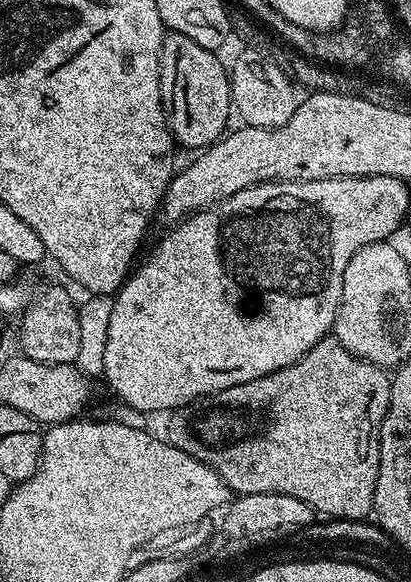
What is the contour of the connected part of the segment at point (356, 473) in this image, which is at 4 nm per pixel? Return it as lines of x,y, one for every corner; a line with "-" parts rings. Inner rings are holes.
327,335
323,337
320,343
316,343
316,347
312,347
295,365
284,367
280,371
272,371
272,375
264,375
260,379
252,379
248,383
236,383
236,387
228,387
219,393
213,393
207,397
200,397
190,405
181,405
178,409
173,410
169,414
170,422
166,425
166,433
164,432
165,440
170,444
180,447
180,451
184,451
188,455
192,455
196,459
200,459
208,467
212,467
220,475
220,479
224,479
224,483
235,494
241,495
243,493
279,493
280,495
292,495
292,499
304,499
304,503
308,503
314,508
315,514
322,515
327,513
326,517
330,519
341,519
343,521
360,521
369,518
374,512
374,492
376,491
376,475
380,467
380,447
378,440
380,439
380,431
382,430
382,420
386,418
388,411
388,403
390,402
390,382
391,378
388,376
387,370
382,369
378,365
368,363
364,359
360,359
356,355
352,355
345,347
333,336

